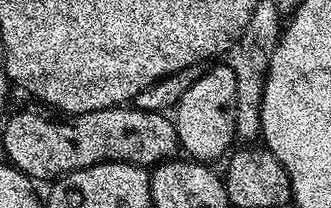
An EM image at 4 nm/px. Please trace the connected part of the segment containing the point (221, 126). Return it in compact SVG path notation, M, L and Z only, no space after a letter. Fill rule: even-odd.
M231 65L205 69L203 76L189 88L186 96L176 103L174 121L180 149L189 159L205 164L216 164L220 157L223 159L237 141L236 77Z

